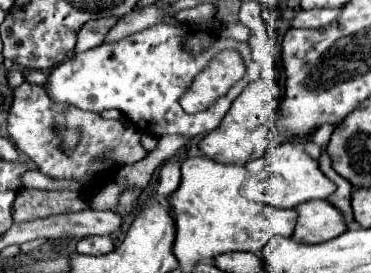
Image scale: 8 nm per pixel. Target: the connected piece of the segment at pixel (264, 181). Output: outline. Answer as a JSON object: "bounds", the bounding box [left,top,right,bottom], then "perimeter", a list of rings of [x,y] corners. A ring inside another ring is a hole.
{"bounds":[242,142,336,208],"perimeter":[[[286,142],[280,146],[272,146],[262,158],[250,160],[244,168],[248,174],[242,184],[242,194],[254,202],[278,208],[296,208],[298,204],[314,198],[328,198],[336,190],[336,184],[320,170],[318,160],[310,158],[304,152],[302,142]]]}

